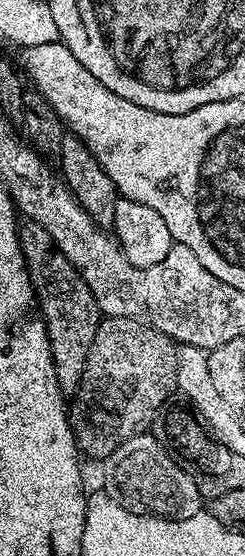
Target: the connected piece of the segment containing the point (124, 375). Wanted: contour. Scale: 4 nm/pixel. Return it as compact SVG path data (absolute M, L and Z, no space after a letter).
M124 317L100 320L81 383L69 401L71 430L84 458L106 459L121 443L152 428L157 411L176 392L178 358L176 342L150 325Z

